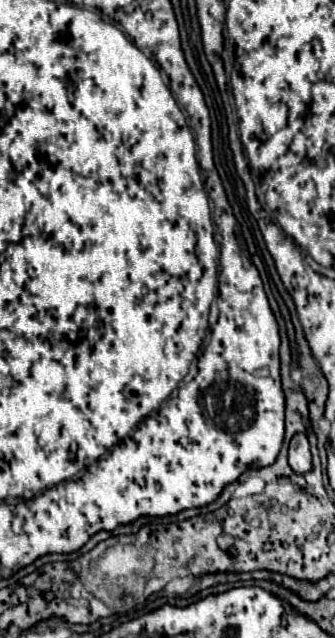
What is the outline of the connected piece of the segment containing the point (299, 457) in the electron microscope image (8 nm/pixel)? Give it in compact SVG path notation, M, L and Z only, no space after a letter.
M297 433L291 439L291 445L289 445L289 465L299 475L305 475L307 471L311 471L313 463L311 463L311 451L309 451L309 441L307 441L305 433Z

